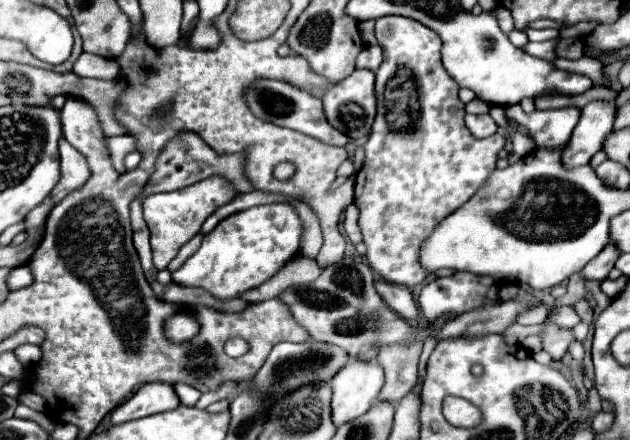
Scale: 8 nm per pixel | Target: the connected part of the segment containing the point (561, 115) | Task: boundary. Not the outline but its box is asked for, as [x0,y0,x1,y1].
[504,104,580,148]

